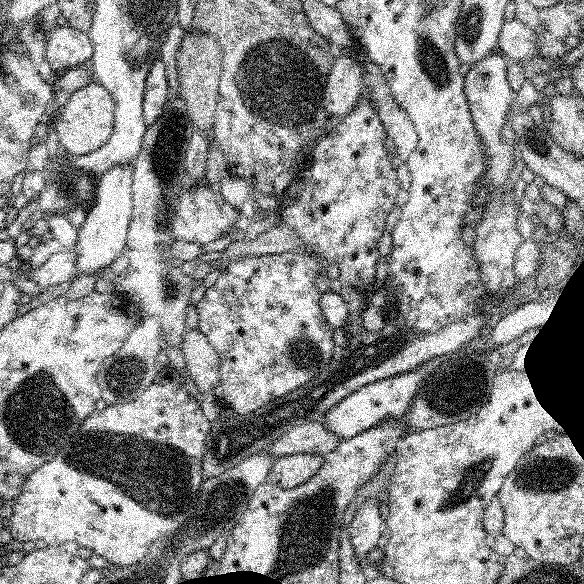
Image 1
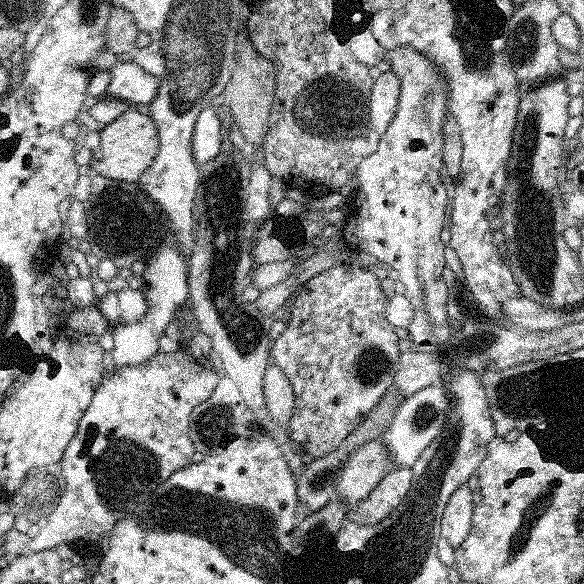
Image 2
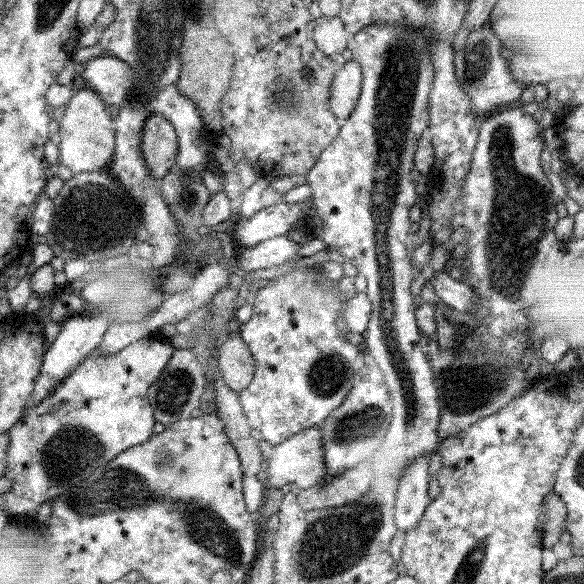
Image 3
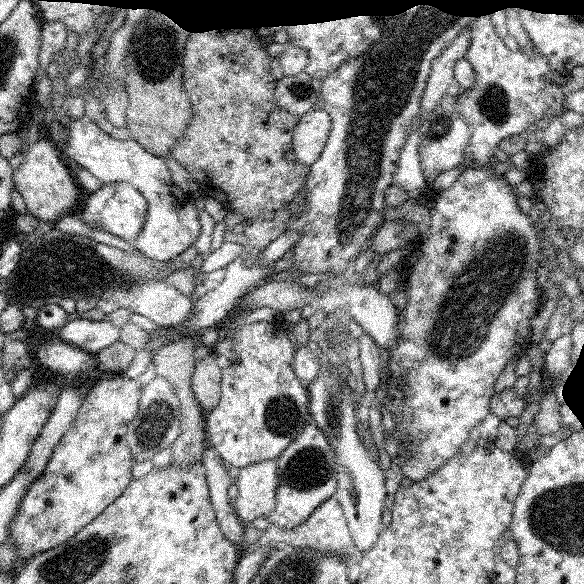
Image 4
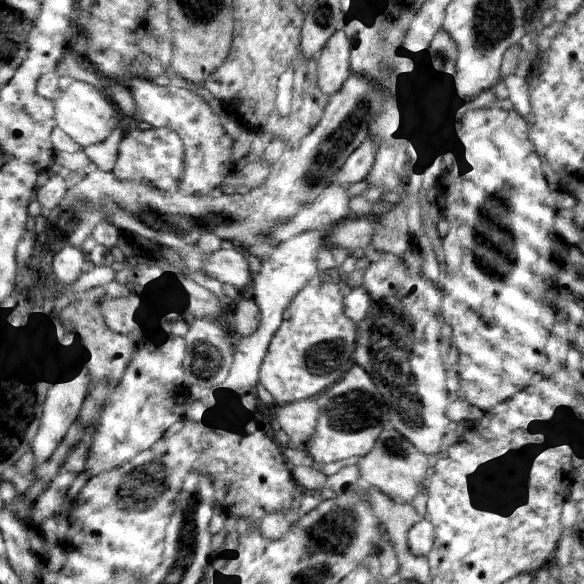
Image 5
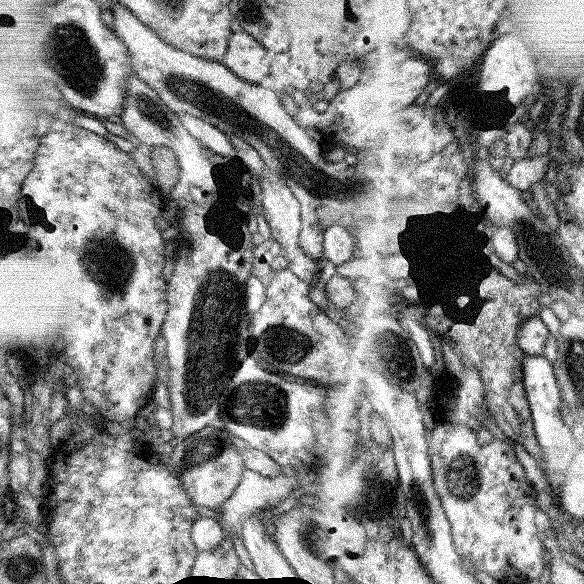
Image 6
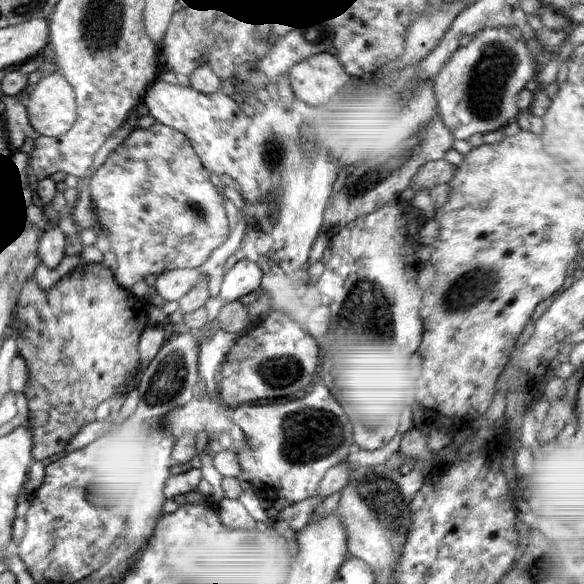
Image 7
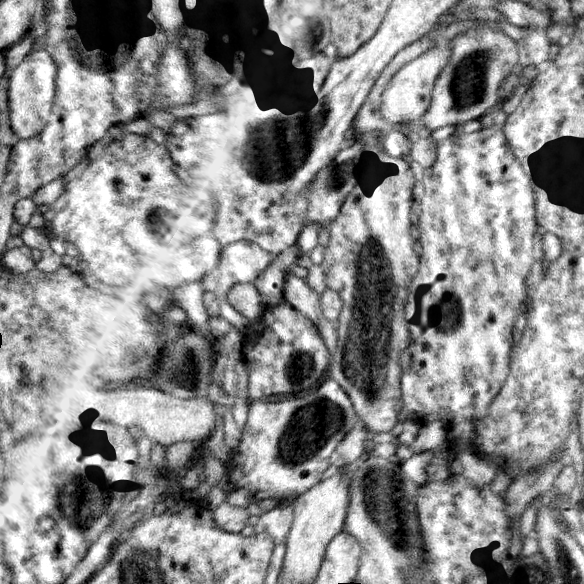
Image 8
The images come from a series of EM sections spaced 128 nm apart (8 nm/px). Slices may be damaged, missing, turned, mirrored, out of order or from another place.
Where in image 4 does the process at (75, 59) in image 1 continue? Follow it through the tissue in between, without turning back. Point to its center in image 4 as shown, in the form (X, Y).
(173, 228)

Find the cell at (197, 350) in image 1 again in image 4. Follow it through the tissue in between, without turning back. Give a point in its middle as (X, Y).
(207, 379)

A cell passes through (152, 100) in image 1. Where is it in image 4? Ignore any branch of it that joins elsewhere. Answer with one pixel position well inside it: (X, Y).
(118, 212)

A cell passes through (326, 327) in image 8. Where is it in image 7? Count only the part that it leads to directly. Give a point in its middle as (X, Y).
(274, 281)

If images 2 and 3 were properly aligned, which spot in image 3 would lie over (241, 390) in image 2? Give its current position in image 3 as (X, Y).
(199, 368)

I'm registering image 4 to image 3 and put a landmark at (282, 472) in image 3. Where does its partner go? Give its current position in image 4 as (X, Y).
(257, 506)

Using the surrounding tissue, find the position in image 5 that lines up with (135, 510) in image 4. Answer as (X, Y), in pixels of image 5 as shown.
(197, 439)

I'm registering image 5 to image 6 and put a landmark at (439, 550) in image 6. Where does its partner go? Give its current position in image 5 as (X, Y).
(179, 545)

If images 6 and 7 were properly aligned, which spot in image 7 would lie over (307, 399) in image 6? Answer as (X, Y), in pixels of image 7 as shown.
(267, 427)

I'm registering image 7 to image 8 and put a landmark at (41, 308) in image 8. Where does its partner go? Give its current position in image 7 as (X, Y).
(62, 315)

